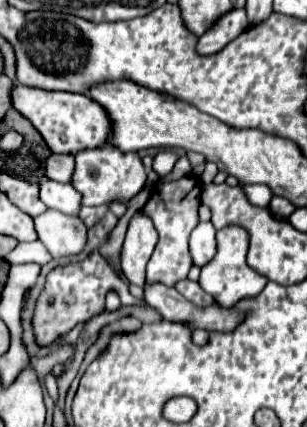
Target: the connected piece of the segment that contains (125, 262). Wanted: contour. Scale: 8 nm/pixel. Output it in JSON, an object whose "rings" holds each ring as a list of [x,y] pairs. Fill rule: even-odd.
{"rings":[[[139,209],[129,221],[129,231],[123,243],[121,251],[121,267],[129,283],[143,287],[145,285],[145,265],[151,257],[151,249],[157,241],[157,233],[153,227],[153,221],[147,217],[147,213]]]}

